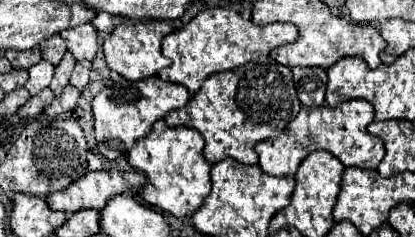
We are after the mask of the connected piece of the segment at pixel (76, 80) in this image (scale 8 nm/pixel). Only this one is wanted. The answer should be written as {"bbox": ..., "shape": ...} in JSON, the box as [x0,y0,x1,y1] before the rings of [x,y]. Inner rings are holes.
{"bbox":[71,60,91,90],"shape":[[[83,60],[83,62],[77,62],[75,64],[75,70],[71,74],[71,84],[77,88],[77,90],[83,90],[89,82],[89,72],[91,72],[91,62],[89,60]]]}

